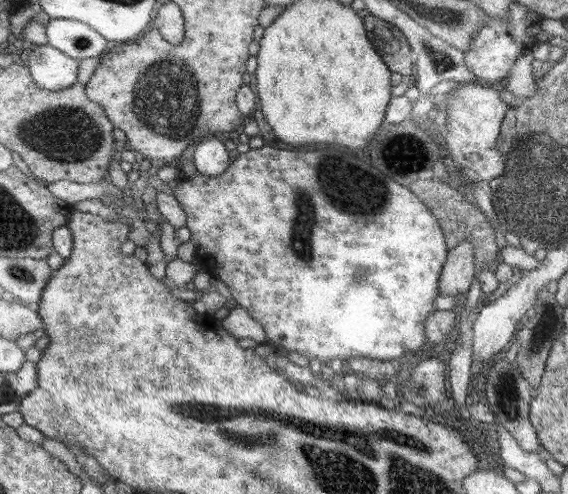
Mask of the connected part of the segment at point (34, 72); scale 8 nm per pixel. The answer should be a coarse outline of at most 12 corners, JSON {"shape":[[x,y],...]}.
{"shape":[[48,45],[21,61],[40,87],[76,82],[79,60]]}

